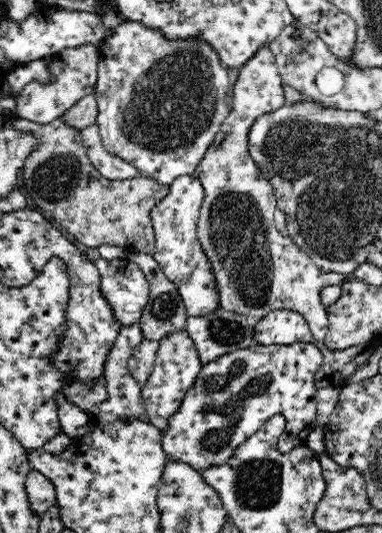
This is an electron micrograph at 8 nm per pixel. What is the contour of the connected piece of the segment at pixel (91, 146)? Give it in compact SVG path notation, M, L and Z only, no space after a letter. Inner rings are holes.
M97 125L80 130L82 142L94 168L108 180L128 180L139 177L141 172L134 165L106 152Z

